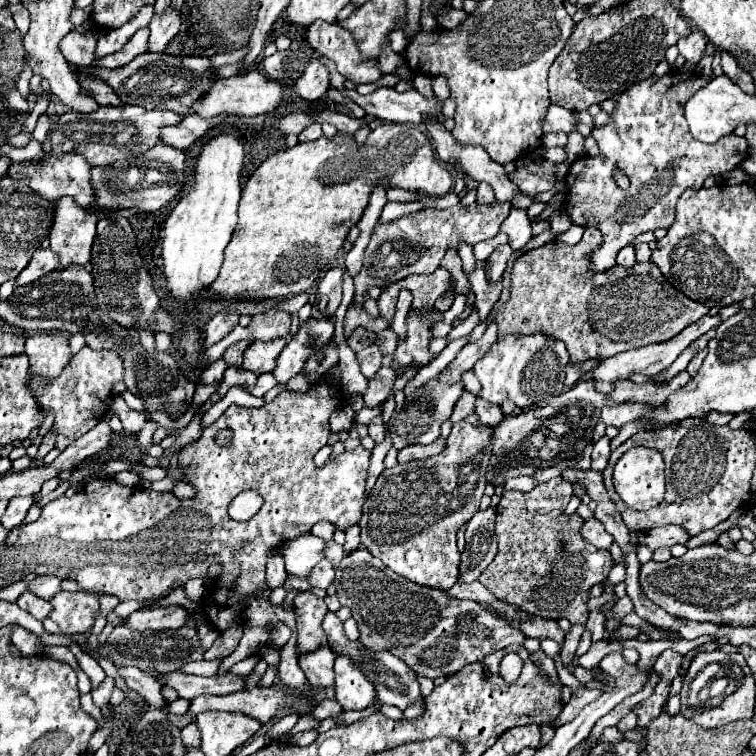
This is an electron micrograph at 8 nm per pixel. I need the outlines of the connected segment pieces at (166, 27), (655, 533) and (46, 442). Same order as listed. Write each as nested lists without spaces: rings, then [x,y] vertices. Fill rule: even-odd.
[[[171,8],[163,16],[155,16],[149,24],[151,36],[149,36],[149,50],[151,52],[163,52],[165,46],[171,42],[171,38],[179,32],[179,14]]]
[[[661,526],[661,528],[653,528],[639,534],[639,544],[647,544],[651,546],[651,550],[659,546],[671,548],[673,544],[687,546],[689,540],[691,536],[687,534],[687,530],[683,530],[683,526]]]
[[[49,432],[49,434],[45,434],[43,436],[43,442],[39,444],[39,452],[37,452],[37,456],[35,456],[35,460],[43,460],[45,458],[45,454],[47,452],[51,452],[55,448],[55,432]]]

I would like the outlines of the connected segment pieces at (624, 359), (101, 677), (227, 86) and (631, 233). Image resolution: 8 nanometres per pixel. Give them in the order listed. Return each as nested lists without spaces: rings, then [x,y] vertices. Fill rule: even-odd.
[[[705,316],[703,320],[687,326],[687,330],[679,332],[675,338],[667,340],[667,342],[661,342],[661,344],[651,344],[651,346],[643,346],[643,348],[637,348],[637,350],[629,350],[629,352],[623,352],[623,354],[617,354],[613,358],[607,358],[603,362],[599,362],[591,372],[589,372],[589,378],[595,382],[595,390],[597,392],[603,392],[603,394],[609,394],[611,388],[615,388],[615,382],[619,378],[631,378],[633,374],[643,374],[647,378],[653,378],[653,374],[659,374],[663,372],[667,366],[671,366],[671,362],[677,360],[677,356],[691,344],[695,342],[701,334],[705,334],[707,330],[711,328],[717,328],[721,324],[721,318],[719,316]]]
[[[70,643],[68,648],[75,655],[81,669],[90,678],[92,690],[98,688],[106,678],[104,670],[96,660],[84,653],[76,643]]]
[[[239,72],[239,76],[231,78],[217,78],[211,88],[195,102],[193,114],[201,118],[215,118],[219,114],[243,114],[243,116],[257,116],[273,112],[279,102],[283,100],[283,86],[279,82],[267,80],[261,72]]]
[[[673,70],[661,78],[651,76],[631,86],[617,98],[611,122],[591,132],[597,140],[599,156],[579,158],[571,164],[565,178],[567,214],[573,224],[601,230],[603,244],[591,256],[597,272],[615,266],[617,252],[641,232],[669,228],[675,220],[675,204],[687,188],[701,188],[707,176],[723,176],[741,166],[749,156],[745,136],[727,134],[715,144],[705,144],[691,136],[683,116],[683,104],[709,80]],[[613,166],[619,166],[629,176],[629,190],[621,190],[615,184]]]

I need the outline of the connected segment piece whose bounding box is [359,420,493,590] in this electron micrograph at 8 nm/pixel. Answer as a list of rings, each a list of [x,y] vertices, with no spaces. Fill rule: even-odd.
[[[461,420],[453,426],[447,446],[441,454],[383,470],[363,504],[363,518],[359,522],[361,548],[369,550],[373,556],[379,556],[391,570],[409,578],[411,582],[449,590],[459,576],[459,550],[455,534],[459,526],[469,522],[471,514],[479,510],[479,502],[487,484],[485,472],[493,449],[492,432],[491,426],[473,426]]]

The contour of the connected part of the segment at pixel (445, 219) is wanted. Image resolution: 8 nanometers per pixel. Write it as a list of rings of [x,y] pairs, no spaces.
[[[471,204],[467,208],[463,206],[453,206],[447,210],[433,210],[425,208],[419,212],[413,212],[409,216],[401,216],[389,224],[379,224],[375,226],[371,234],[371,242],[365,250],[363,258],[363,268],[355,276],[355,294],[357,294],[357,304],[347,310],[345,316],[345,336],[351,334],[357,326],[363,326],[369,320],[369,314],[363,310],[363,290],[371,286],[387,286],[395,280],[401,280],[409,274],[433,274],[445,256],[447,248],[459,248],[461,244],[477,244],[481,240],[489,240],[499,232],[501,222],[509,214],[511,206],[509,204],[491,204],[491,206],[481,206],[481,204]]]

